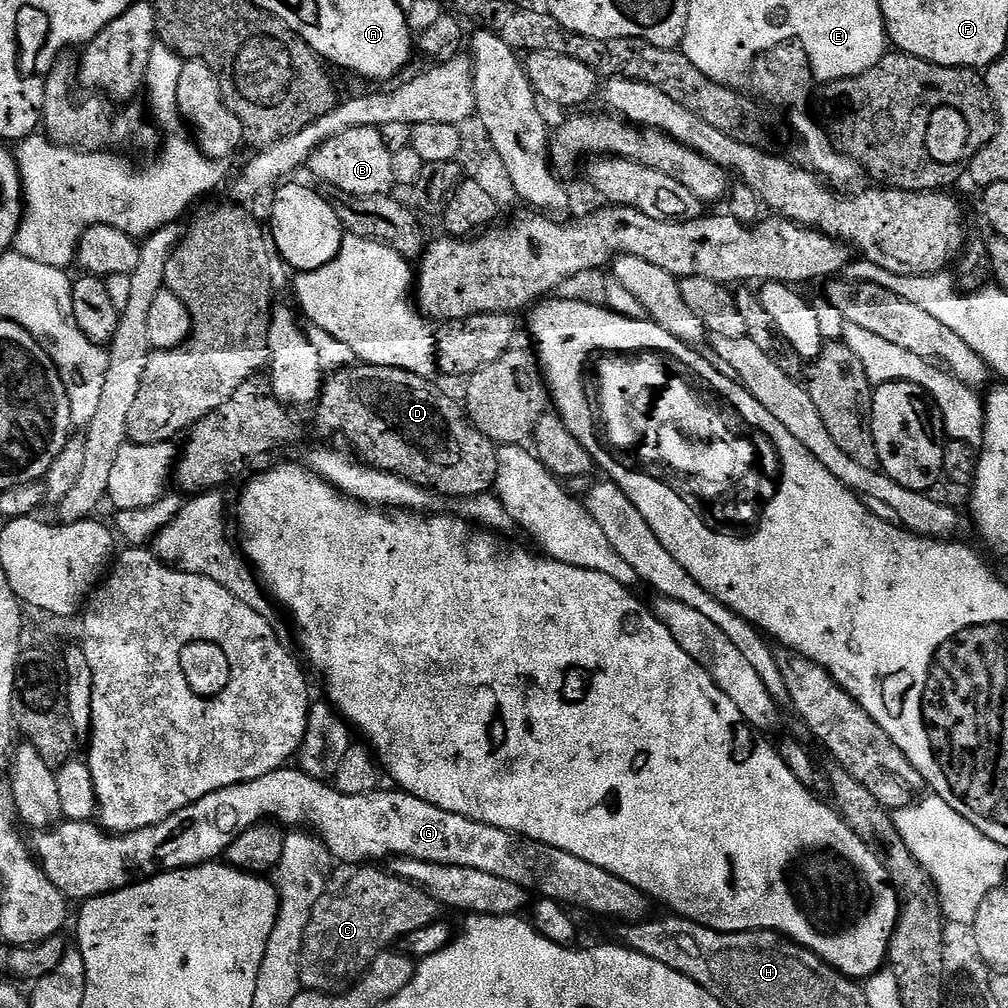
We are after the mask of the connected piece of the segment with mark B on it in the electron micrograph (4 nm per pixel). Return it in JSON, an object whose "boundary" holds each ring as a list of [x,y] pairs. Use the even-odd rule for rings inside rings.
{"boundary":[[[359,128],[358,130],[346,130],[344,134],[338,134],[330,138],[308,159],[307,171],[312,171],[317,176],[320,184],[338,186],[338,190],[346,190],[346,194],[355,196],[387,196],[397,187],[394,178],[394,154],[386,146],[378,128]]]}

